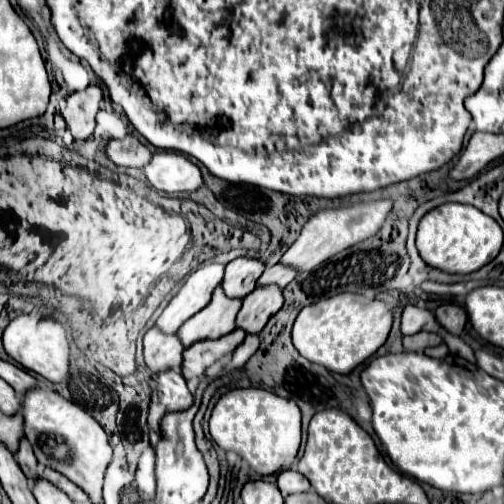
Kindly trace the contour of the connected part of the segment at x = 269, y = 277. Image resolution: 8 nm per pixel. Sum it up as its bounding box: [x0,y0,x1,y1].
[256,266,296,288]

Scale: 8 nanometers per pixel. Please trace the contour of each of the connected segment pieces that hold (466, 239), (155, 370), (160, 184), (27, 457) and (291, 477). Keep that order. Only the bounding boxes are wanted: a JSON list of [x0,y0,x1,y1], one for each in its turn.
[[416,204,502,274],[144,328,184,376],[144,152,204,194],[16,438,40,484],[278,470,310,496]]

